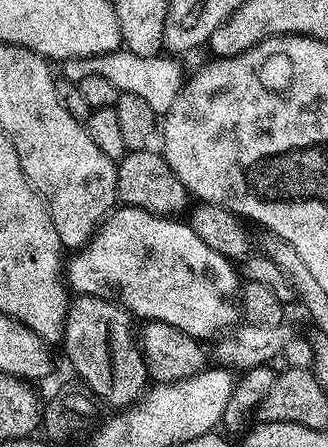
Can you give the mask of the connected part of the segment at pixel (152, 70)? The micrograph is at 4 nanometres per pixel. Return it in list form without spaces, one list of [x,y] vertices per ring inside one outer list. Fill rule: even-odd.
[[[121,49],[106,55],[95,55],[90,59],[65,59],[62,63],[62,75],[77,85],[84,77],[106,77],[106,81],[114,84],[114,89],[142,97],[158,117],[163,117],[170,105],[174,105],[182,88],[179,65],[172,59],[164,58],[163,54],[158,54],[153,59],[137,59],[133,51]]]

